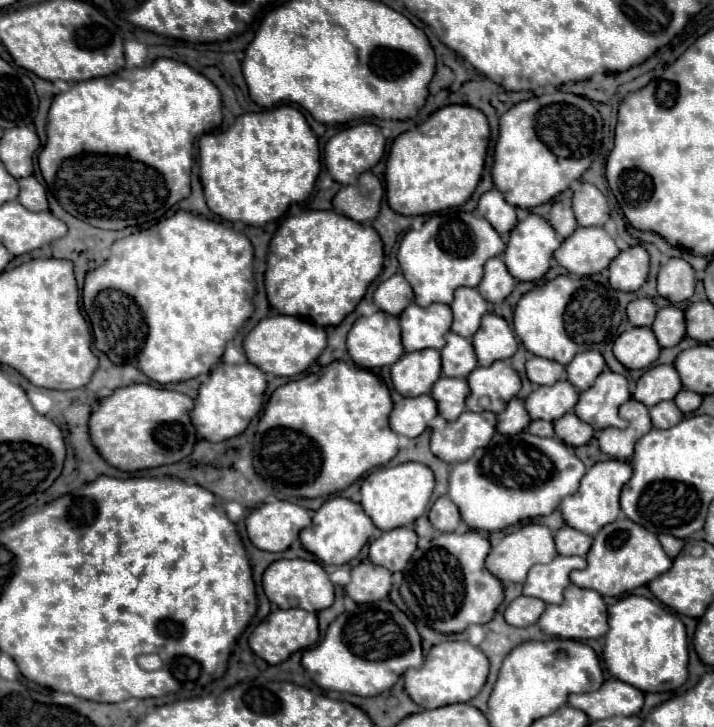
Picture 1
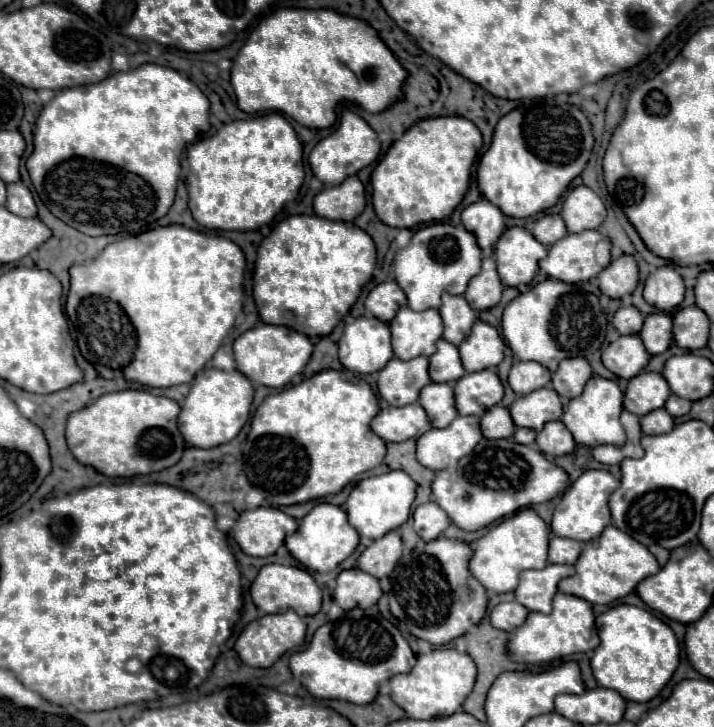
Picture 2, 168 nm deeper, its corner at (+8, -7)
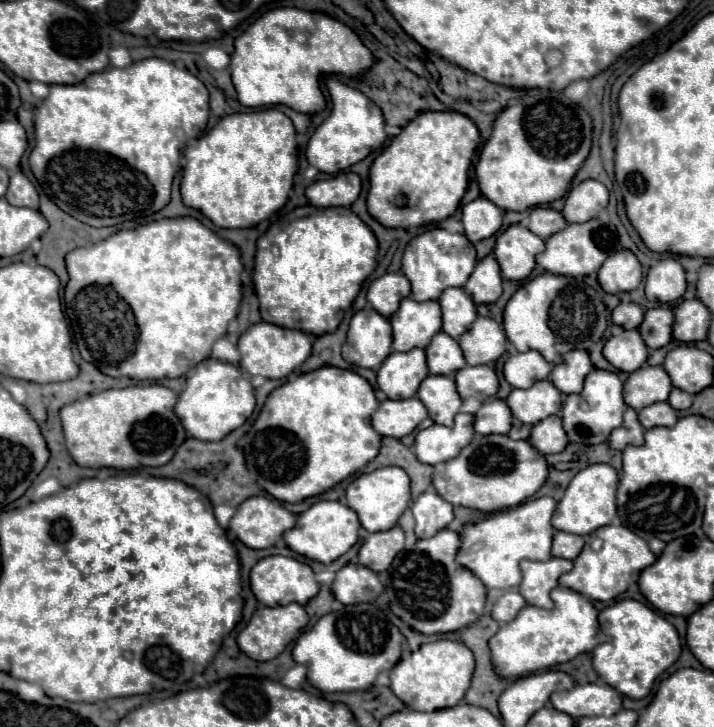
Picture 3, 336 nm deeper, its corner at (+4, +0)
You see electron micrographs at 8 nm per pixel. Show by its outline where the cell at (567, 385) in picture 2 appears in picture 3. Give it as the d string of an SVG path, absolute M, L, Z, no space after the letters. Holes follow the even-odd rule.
M572 350L568 356L564 356L564 362L554 366L550 378L564 394L576 394L582 392L582 382L588 376L588 372L594 368L590 356L586 350Z

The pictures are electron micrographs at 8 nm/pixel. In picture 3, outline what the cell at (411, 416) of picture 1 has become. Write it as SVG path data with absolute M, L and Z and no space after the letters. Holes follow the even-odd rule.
M416 396L408 400L384 400L372 416L372 426L380 436L402 438L424 418L428 418L428 412Z

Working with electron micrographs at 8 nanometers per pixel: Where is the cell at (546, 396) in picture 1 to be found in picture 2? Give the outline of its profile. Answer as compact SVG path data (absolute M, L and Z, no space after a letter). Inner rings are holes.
M542 387L528 395L518 397L510 405L510 415L516 427L540 431L544 423L562 417L562 401L552 387Z

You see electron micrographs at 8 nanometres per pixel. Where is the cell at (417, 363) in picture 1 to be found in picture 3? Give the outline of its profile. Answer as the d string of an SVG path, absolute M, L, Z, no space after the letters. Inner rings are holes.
M414 348L412 352L392 352L378 370L378 386L390 400L412 398L412 396L416 396L420 382L426 376L428 376L428 366L426 366L426 352L424 350Z

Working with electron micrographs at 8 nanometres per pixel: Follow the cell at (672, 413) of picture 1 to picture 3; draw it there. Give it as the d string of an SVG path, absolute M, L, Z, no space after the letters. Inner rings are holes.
M660 402L660 404L650 404L648 408L642 408L638 412L638 418L640 418L640 424L644 428L656 428L656 426L676 424L678 414L668 402Z

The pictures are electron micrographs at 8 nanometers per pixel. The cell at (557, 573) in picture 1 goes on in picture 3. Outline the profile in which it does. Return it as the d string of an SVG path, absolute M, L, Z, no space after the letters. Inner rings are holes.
M550 558L546 562L522 560L520 568L524 574L524 580L518 586L518 590L528 604L538 608L552 608L550 590L558 586L560 574L570 572L572 566L574 566L572 560L566 560L566 558Z

